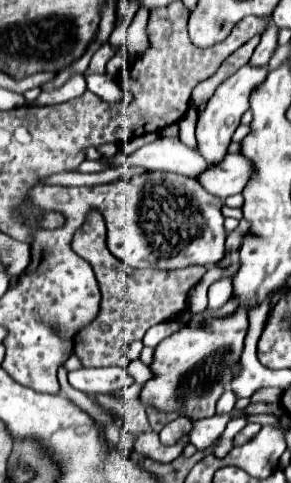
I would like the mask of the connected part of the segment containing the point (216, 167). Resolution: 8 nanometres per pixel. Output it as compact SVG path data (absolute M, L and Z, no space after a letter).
M227 153L219 163L209 165L203 173L199 173L195 179L199 185L219 197L225 199L229 195L241 193L243 185L247 183L247 177L251 177L251 163L243 155L231 155Z

